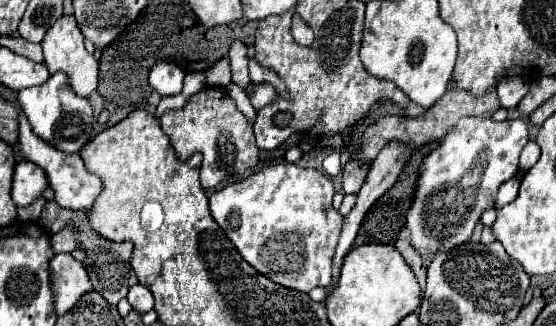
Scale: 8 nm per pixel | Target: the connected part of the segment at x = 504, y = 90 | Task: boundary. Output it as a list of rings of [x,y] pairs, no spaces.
[[[506,76],[496,86],[502,108],[514,108],[528,92],[528,80],[522,76]]]

